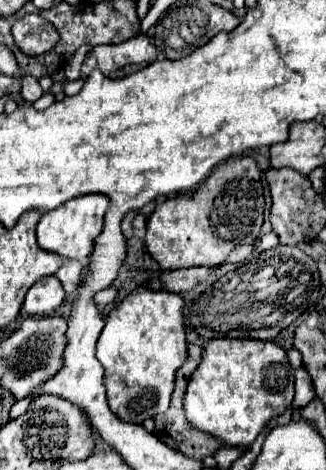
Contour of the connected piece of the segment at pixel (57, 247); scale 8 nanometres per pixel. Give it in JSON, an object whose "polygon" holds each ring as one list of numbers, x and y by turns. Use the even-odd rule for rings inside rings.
{"polygon":[[86,194,86,196,74,198,62,206,58,206,50,212,44,212,40,222,38,222,38,228,36,228,38,246,46,252,54,252,54,254,64,256,64,258,74,258,74,260,84,262,94,248,94,238,102,230,106,206,108,206,106,196]]}

